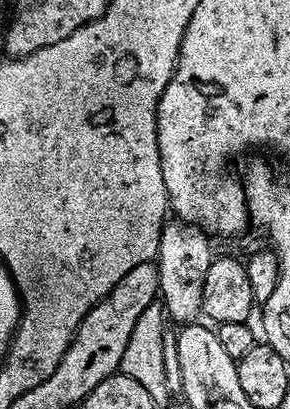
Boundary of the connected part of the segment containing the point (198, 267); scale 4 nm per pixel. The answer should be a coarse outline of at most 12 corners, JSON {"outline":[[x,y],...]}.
{"outline":[[187,222],[162,229],[159,295],[173,323],[201,317],[214,259],[207,233]]}

